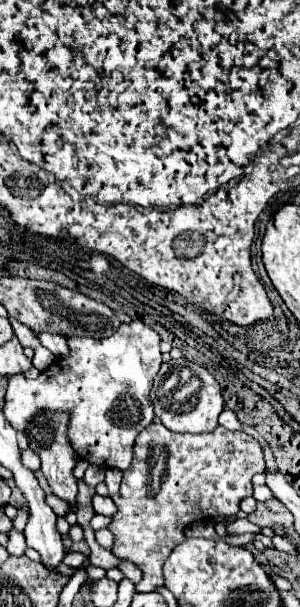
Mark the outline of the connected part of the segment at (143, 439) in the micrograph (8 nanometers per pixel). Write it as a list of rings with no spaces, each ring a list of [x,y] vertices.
[[[152,421],[146,429],[142,429],[134,443],[134,461],[124,471],[120,491],[112,495],[112,501],[118,509],[112,515],[112,523],[108,525],[114,535],[112,553],[120,559],[136,563],[144,573],[144,579],[136,585],[136,591],[154,591],[156,585],[162,585],[162,563],[168,559],[168,553],[180,541],[184,541],[184,529],[198,521],[236,515],[240,511],[240,501],[244,497],[252,497],[252,477],[264,471],[264,451],[260,443],[244,431],[228,431],[218,427],[212,433],[178,435],[168,433],[160,421]]]

